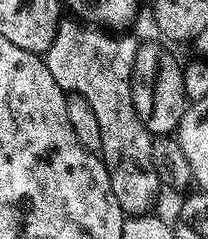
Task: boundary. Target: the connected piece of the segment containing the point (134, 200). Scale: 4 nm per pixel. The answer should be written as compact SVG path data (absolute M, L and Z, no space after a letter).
M61 17L48 53L43 55L44 63L64 91L81 94L89 102L102 132L102 148L98 153L110 176L110 188L125 215L147 214L153 209L162 179L152 159L153 135L142 124L132 99L132 69L138 42L122 34L126 32L109 32L92 26Z

